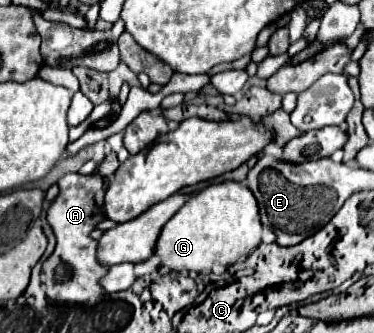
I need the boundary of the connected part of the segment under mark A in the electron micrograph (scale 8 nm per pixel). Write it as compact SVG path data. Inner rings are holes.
M65 174L57 182L59 196L53 200L53 204L47 210L47 222L51 224L57 246L53 254L43 262L43 274L45 274L45 294L51 300L59 302L75 302L75 304L85 304L85 302L97 302L101 298L101 286L99 278L107 274L107 266L101 266L97 262L97 240L93 240L89 234L95 230L97 222L105 220L105 208L103 208L103 198L105 198L105 184L101 182L99 176L89 174ZM57 266L67 266L69 268L69 278L63 282L55 280L55 270Z

